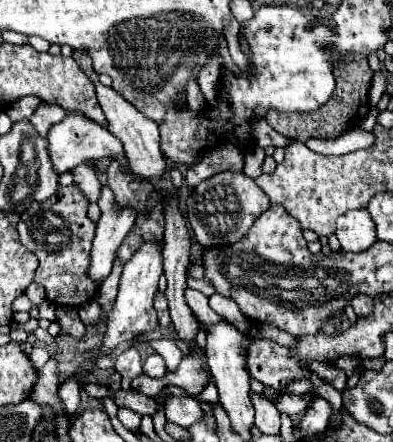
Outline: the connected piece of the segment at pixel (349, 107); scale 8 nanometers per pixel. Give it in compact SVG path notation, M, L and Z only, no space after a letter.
M348 56L346 60L342 60L342 64L338 64L334 68L336 74L336 90L334 96L328 100L326 106L322 106L316 112L310 114L284 114L284 112L268 112L266 122L276 130L276 132L284 132L290 138L296 138L298 142L306 142L310 138L324 138L324 140L332 140L340 134L344 134L346 130L352 130L356 126L362 124L362 120L368 116L370 112L370 100L368 100L368 90L370 90L370 82L374 72L368 66L368 60L362 56Z

